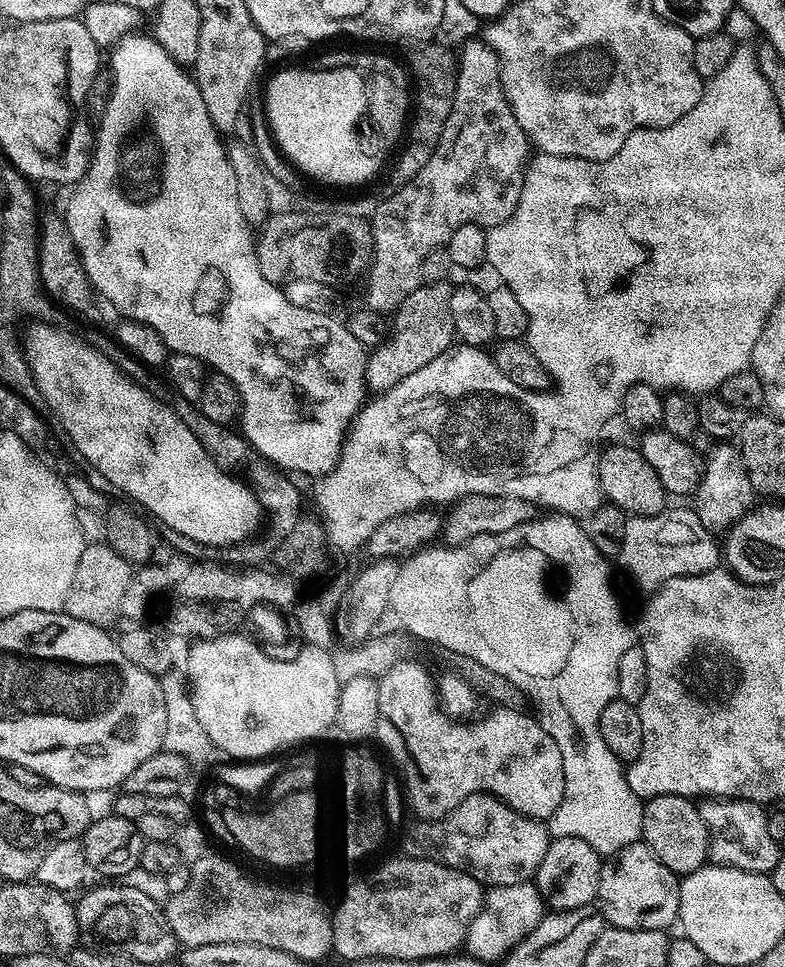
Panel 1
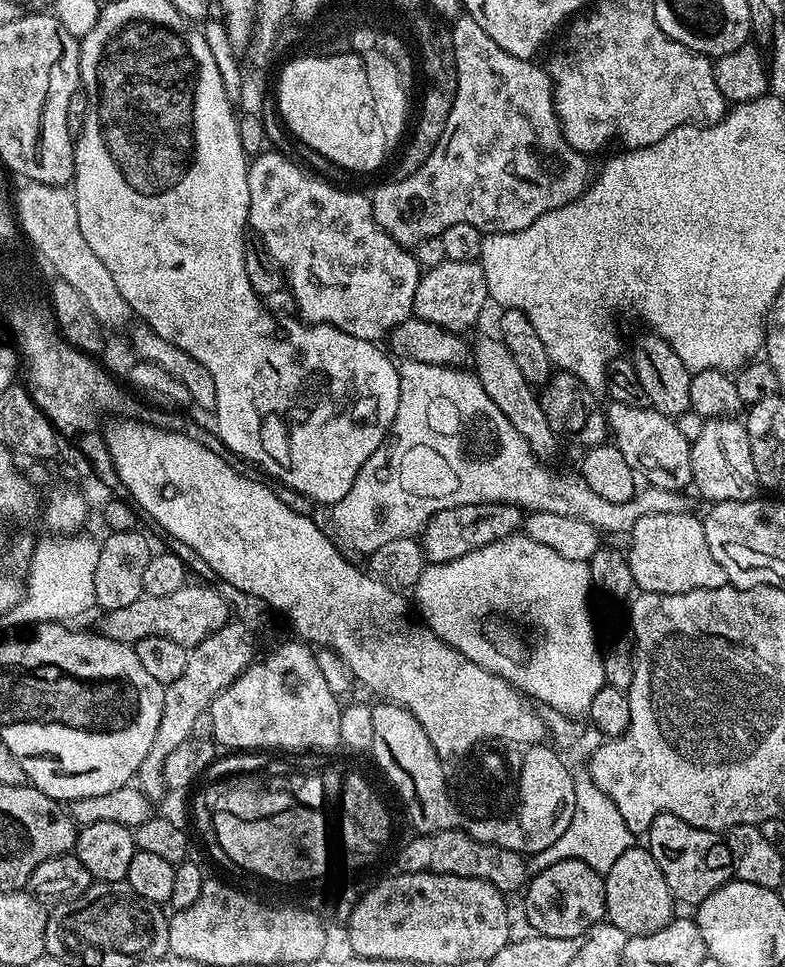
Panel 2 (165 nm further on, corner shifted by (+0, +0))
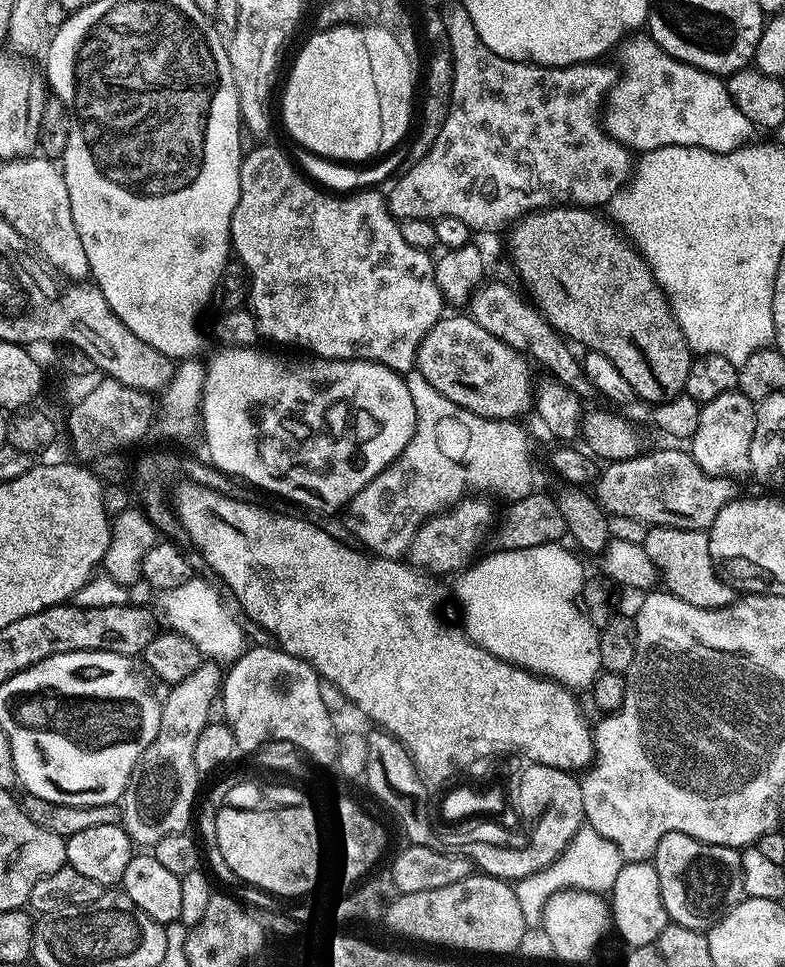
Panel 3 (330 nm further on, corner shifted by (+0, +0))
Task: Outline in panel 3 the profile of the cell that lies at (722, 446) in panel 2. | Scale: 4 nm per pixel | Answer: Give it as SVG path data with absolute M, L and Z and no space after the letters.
M739 390L727 392L710 403L703 405L698 418L698 430L694 430L690 441L690 451L694 462L706 474L737 478L748 476L750 466L750 442L754 442L754 426L756 425L756 404L746 398Z

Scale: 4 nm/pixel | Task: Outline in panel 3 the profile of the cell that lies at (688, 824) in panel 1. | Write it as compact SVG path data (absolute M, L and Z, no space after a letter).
M662 834L650 863L658 870L658 886L662 886L662 902L671 923L687 928L707 930L728 909L745 899L740 852L735 848L707 844L690 838L690 834Z

